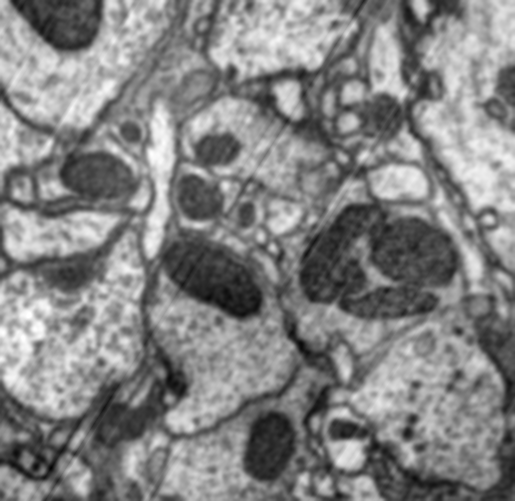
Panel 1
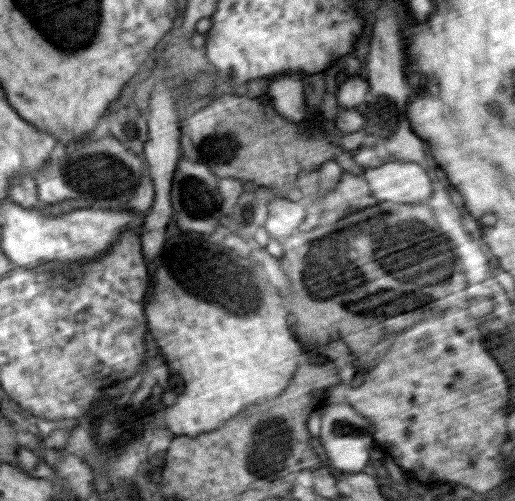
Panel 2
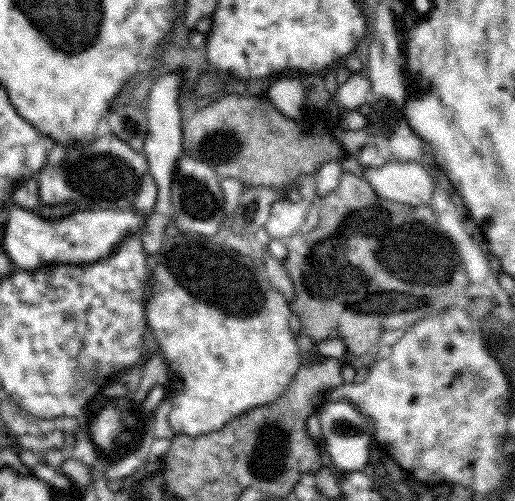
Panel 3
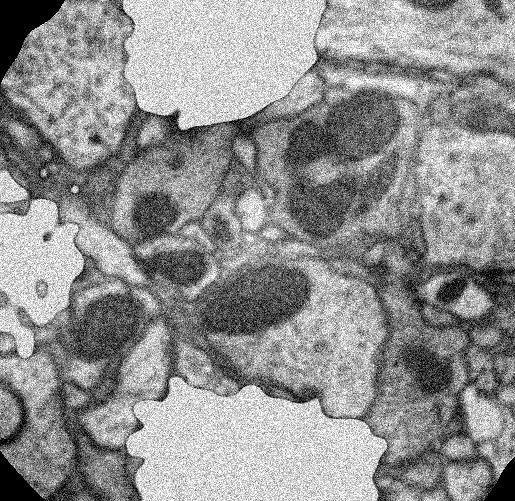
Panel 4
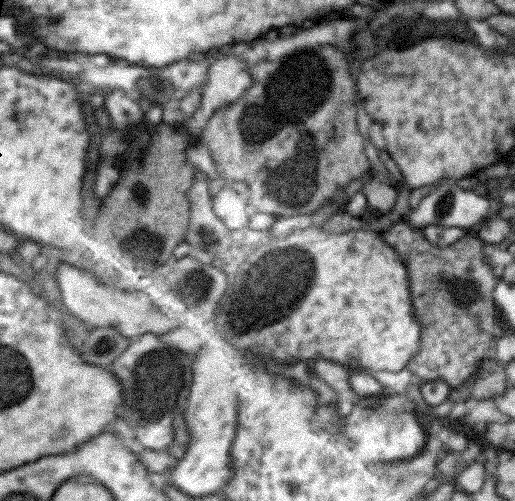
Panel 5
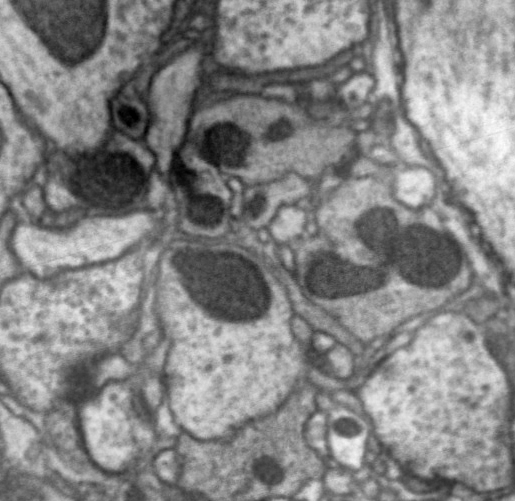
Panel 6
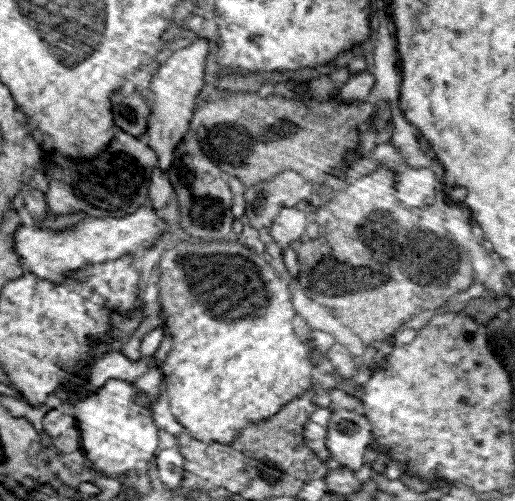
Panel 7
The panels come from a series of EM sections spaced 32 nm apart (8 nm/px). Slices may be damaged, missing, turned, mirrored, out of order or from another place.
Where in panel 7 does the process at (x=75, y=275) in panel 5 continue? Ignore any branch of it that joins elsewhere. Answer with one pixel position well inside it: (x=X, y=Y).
(x=174, y=92)

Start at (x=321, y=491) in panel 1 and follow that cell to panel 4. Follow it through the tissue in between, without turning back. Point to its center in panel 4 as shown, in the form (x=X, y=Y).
(x=486, y=336)

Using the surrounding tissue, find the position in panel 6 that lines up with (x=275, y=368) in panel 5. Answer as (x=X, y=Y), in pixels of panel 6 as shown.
(x=146, y=306)

